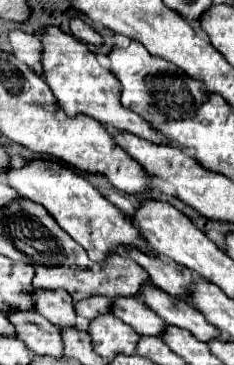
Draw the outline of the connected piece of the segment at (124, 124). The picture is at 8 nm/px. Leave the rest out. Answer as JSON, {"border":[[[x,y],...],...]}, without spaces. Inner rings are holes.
{"border":[[[46,27],[44,33],[40,33],[38,37],[42,41],[44,79],[50,87],[50,91],[54,93],[58,107],[62,107],[62,111],[66,115],[72,117],[72,115],[84,113],[116,131],[130,131],[130,133],[144,137],[148,141],[154,141],[154,143],[168,143],[168,139],[160,137],[144,119],[140,119],[140,115],[122,107],[122,103],[120,103],[122,87],[120,87],[118,79],[114,77],[114,73],[110,69],[104,69],[100,65],[96,53],[92,53],[86,43],[82,43],[80,39],[76,39],[70,33],[60,31],[58,27]]]}

